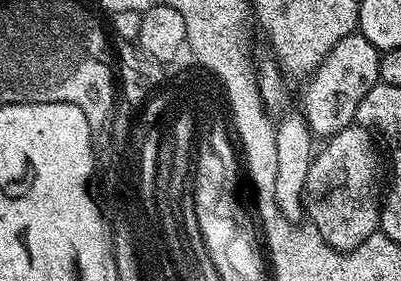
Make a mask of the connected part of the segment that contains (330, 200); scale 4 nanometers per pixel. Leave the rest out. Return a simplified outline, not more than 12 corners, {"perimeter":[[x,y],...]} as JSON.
{"perimeter":[[370,129],[328,137],[303,212],[337,252],[378,231],[383,184]]}

